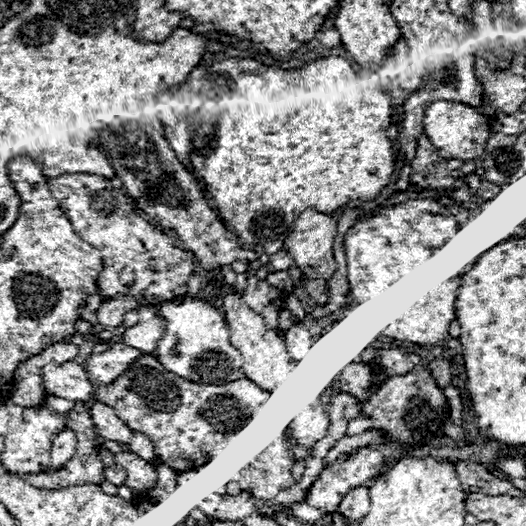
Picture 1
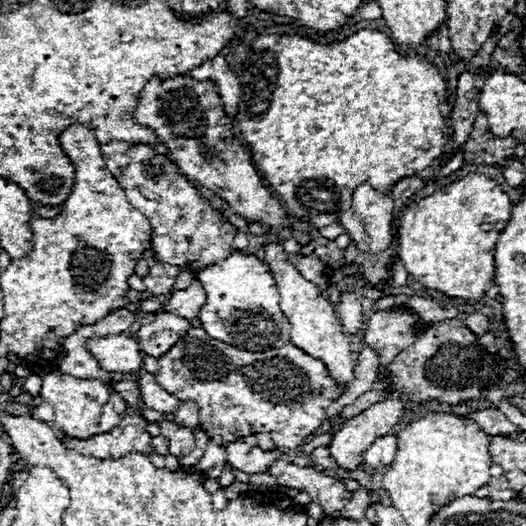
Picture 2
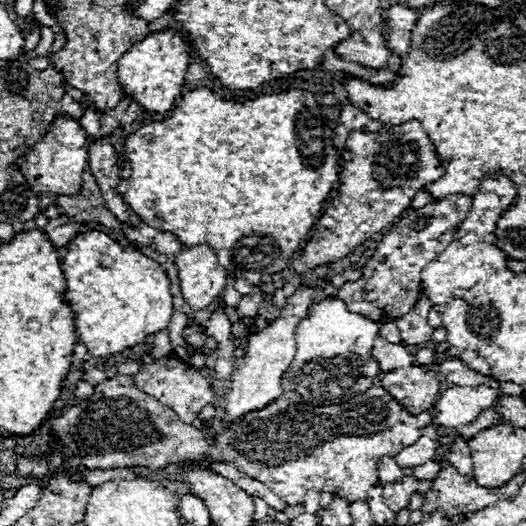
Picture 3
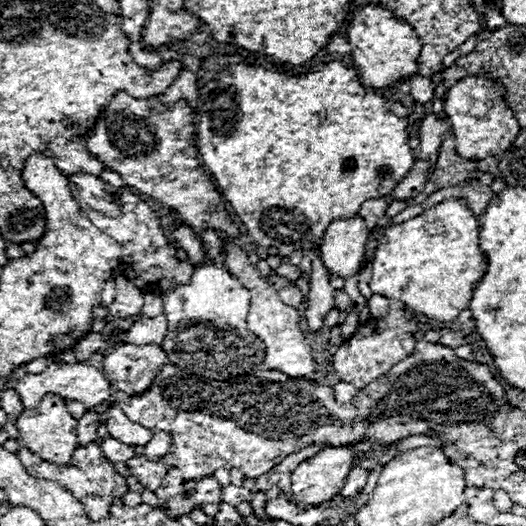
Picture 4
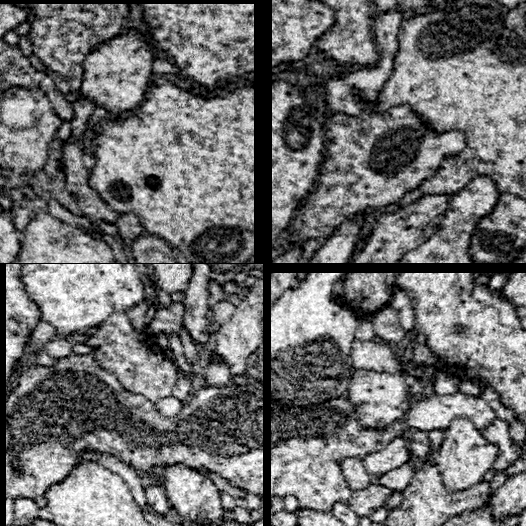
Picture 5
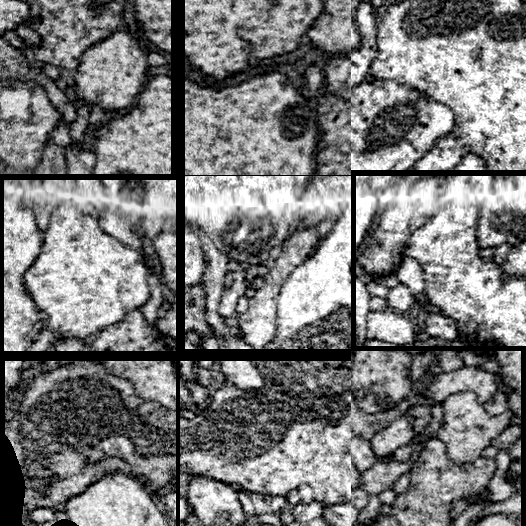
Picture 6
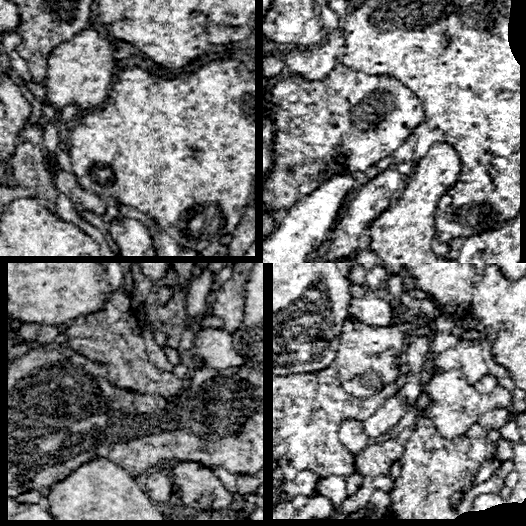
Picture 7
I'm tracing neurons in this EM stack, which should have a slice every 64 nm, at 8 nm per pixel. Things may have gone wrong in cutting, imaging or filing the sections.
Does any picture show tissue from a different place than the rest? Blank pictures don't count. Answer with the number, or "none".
none

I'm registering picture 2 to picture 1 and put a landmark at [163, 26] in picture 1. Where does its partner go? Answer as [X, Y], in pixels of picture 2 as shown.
[211, 1]

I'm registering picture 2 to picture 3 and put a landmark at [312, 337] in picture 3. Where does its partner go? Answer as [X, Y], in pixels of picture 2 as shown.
[260, 282]

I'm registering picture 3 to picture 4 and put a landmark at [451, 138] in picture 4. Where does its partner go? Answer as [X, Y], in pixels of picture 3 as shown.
[86, 173]

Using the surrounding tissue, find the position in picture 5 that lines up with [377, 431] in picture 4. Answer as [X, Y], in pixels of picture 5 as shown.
[134, 445]

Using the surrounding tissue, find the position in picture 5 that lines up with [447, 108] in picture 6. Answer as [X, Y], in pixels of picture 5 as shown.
[462, 129]

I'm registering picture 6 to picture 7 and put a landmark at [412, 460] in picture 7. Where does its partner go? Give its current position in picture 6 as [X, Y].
[420, 482]

